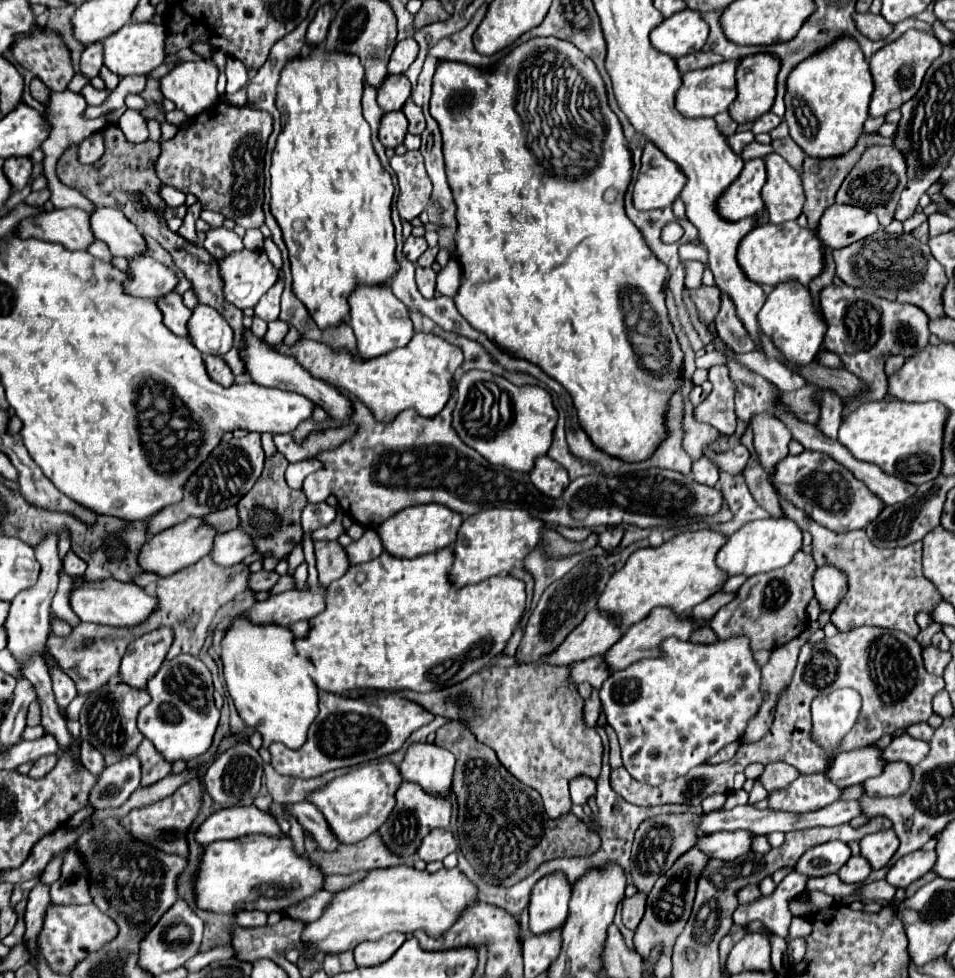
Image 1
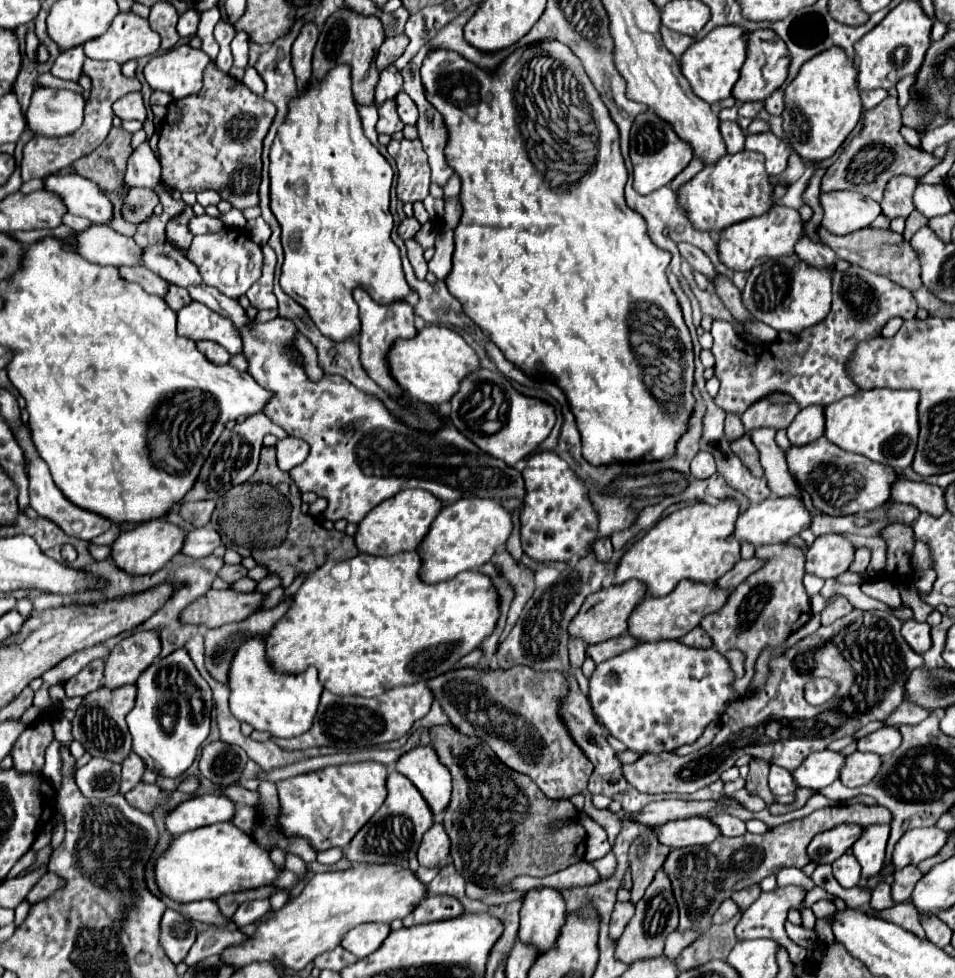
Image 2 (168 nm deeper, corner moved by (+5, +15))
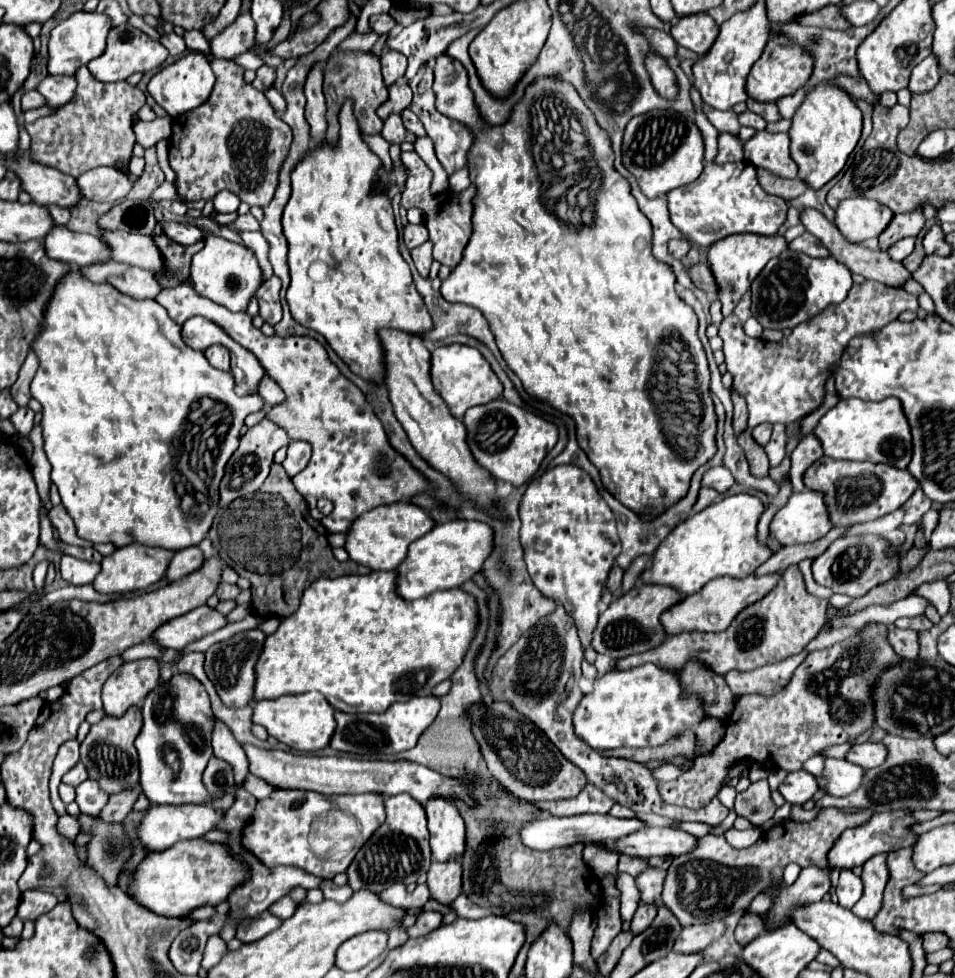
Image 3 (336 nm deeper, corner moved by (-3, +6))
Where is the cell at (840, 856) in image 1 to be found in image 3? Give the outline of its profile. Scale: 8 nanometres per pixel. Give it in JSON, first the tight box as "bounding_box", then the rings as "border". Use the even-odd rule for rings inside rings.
{"bounding_box":[828,810,916,868],"border":[[[894,810],[894,812],[882,812],[882,814],[874,814],[868,822],[856,826],[856,828],[848,828],[844,830],[844,834],[836,840],[834,848],[828,854],[828,864],[832,868],[854,868],[854,866],[862,866],[866,860],[870,860],[876,854],[888,854],[906,846],[914,846],[916,844],[916,834],[912,832],[912,826],[916,824],[916,820],[906,812],[906,810]]]}

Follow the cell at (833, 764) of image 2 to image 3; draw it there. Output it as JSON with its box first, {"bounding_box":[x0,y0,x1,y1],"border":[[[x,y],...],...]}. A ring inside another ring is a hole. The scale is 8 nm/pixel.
{"bounding_box":[778,770,818,804],"border":[[[796,770],[792,774],[786,774],[778,792],[790,804],[804,804],[806,800],[810,800],[818,792],[816,776],[804,772],[804,770]]]}

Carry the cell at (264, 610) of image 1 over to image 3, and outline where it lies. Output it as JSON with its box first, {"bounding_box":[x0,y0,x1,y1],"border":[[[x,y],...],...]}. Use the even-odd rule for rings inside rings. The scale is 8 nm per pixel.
{"bounding_box":[152,606,226,650],"border":[[[200,606],[184,616],[168,620],[164,626],[156,628],[152,634],[152,640],[156,644],[160,644],[162,648],[180,650],[186,644],[196,642],[202,636],[220,630],[222,626],[226,626],[226,616],[222,616],[214,608]]]}

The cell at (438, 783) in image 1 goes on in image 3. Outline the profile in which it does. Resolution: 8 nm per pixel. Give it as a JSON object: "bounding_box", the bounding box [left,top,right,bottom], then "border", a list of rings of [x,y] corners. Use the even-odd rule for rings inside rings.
{"bounding_box":[426,798,464,862],"border":[[[432,798],[426,804],[430,850],[438,862],[448,862],[464,854],[464,820],[452,802]]]}

